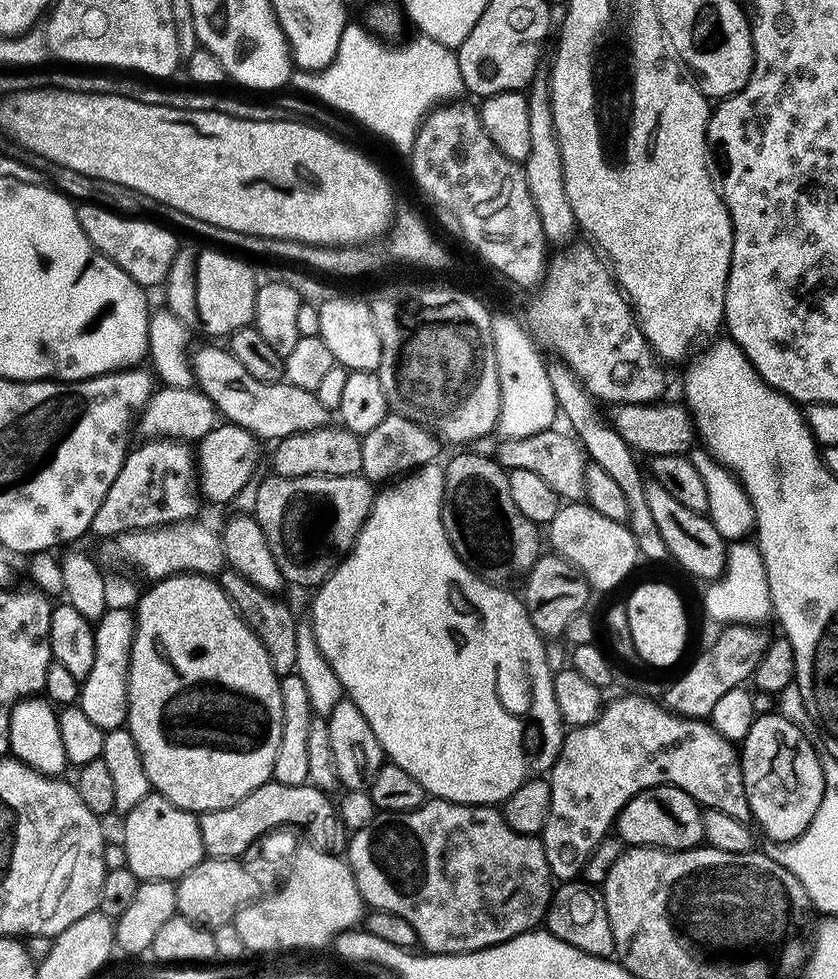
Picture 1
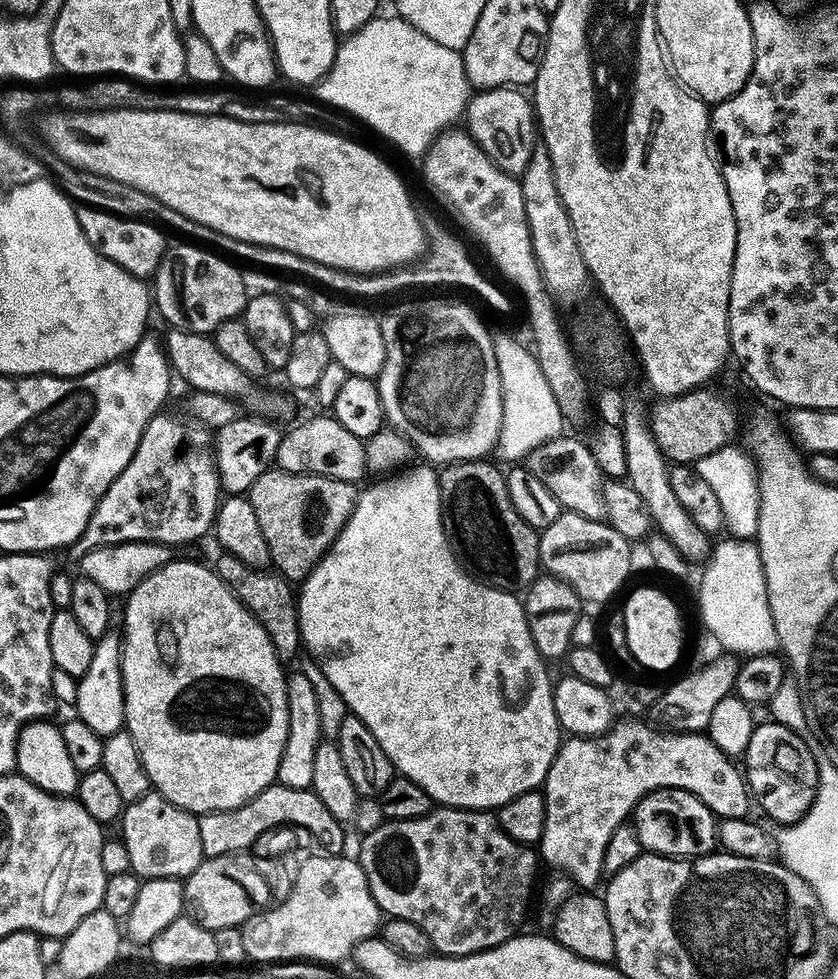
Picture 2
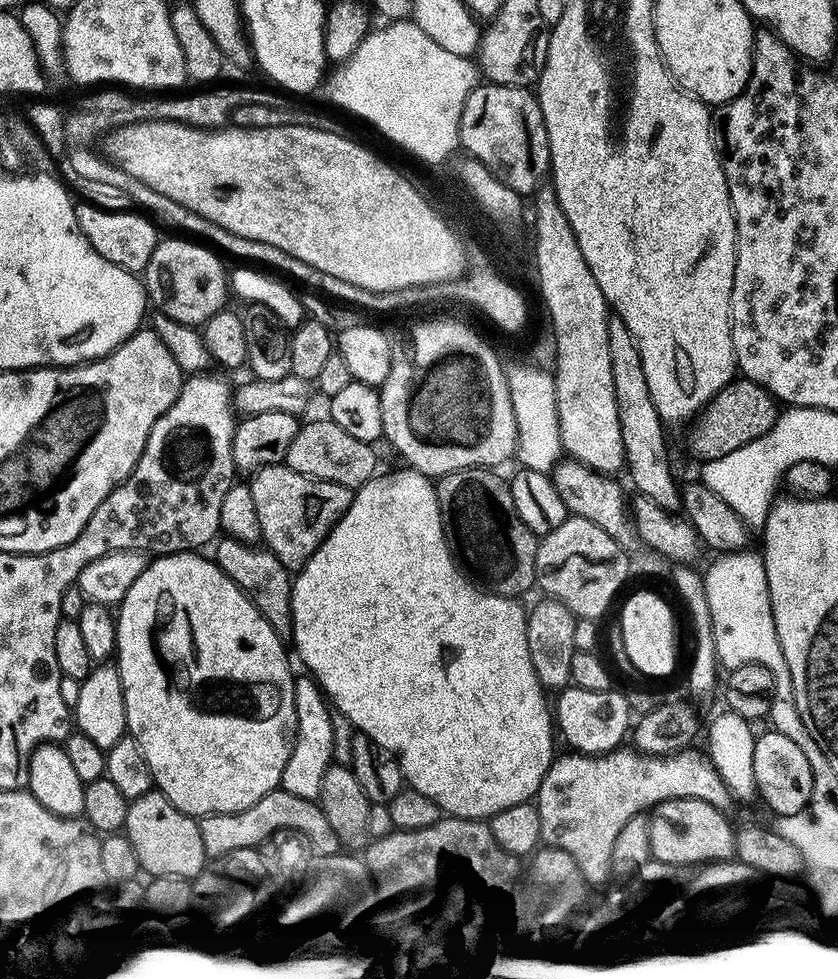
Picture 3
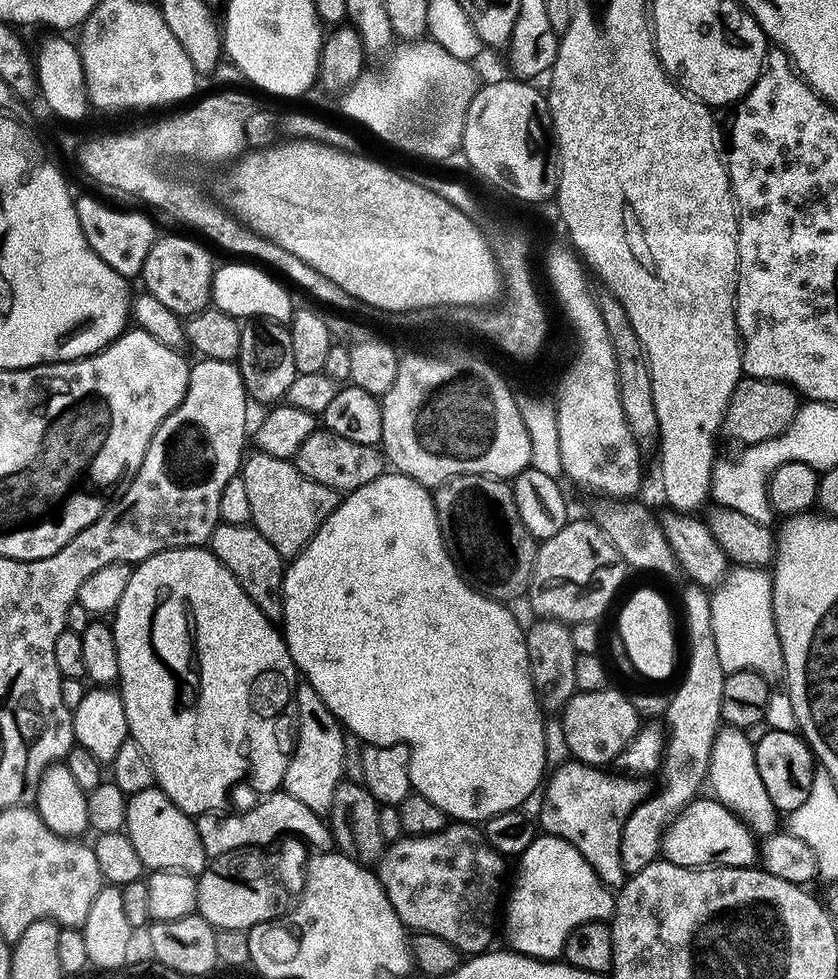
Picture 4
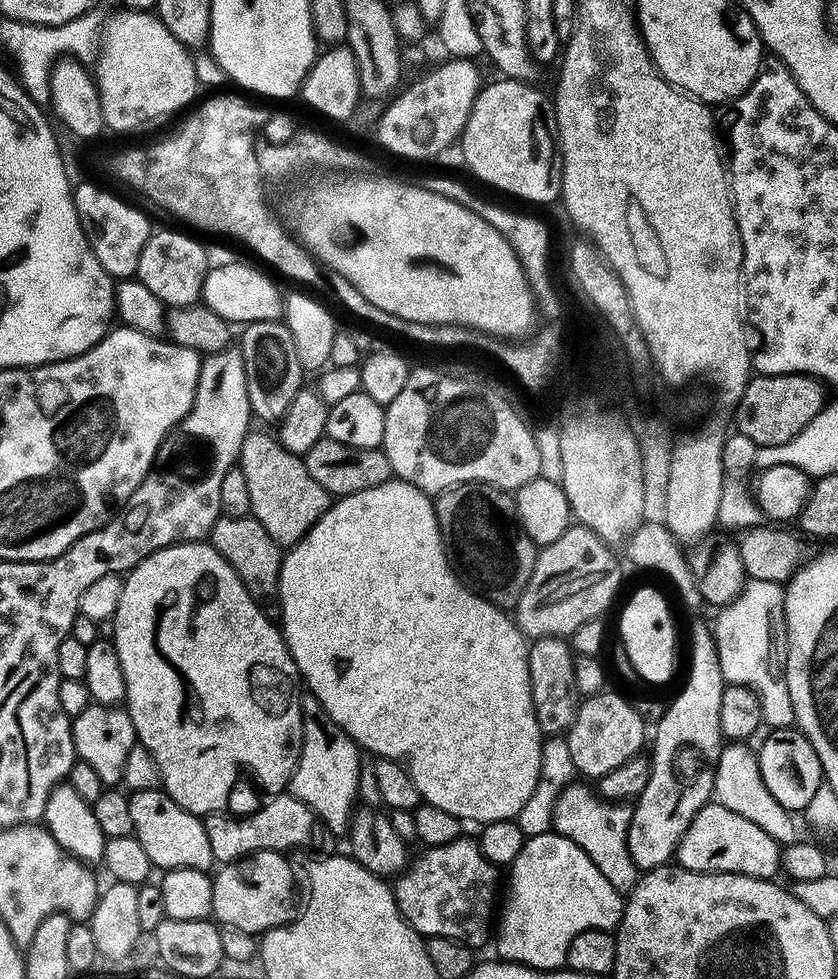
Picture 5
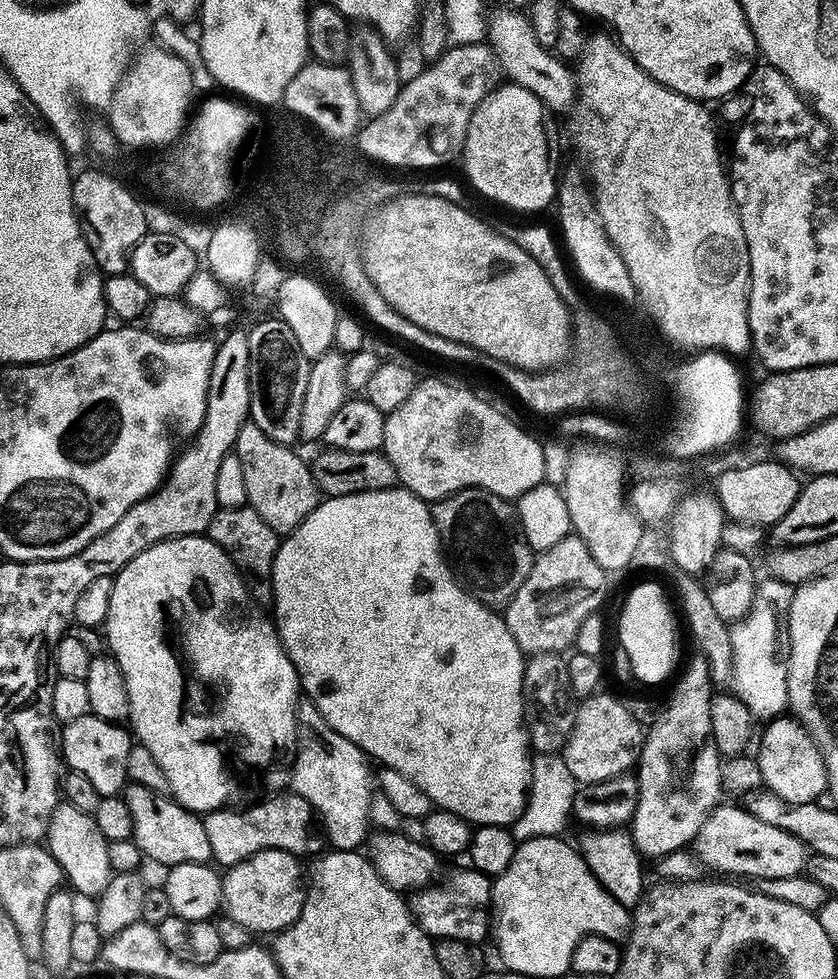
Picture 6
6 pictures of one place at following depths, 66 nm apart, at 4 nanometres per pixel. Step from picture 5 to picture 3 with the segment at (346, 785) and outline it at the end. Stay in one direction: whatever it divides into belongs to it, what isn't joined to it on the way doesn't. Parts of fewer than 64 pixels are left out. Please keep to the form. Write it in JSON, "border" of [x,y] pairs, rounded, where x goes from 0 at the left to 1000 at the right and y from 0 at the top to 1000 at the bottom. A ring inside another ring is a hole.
{"border":[[[371,689],[353,691],[351,701],[351,729],[353,730],[353,756],[346,766],[346,774],[341,778],[341,787],[337,787],[334,805],[346,811],[356,811],[356,815],[381,818],[385,792],[397,779],[396,763],[399,762],[399,745],[396,745],[396,728],[382,700]]]}

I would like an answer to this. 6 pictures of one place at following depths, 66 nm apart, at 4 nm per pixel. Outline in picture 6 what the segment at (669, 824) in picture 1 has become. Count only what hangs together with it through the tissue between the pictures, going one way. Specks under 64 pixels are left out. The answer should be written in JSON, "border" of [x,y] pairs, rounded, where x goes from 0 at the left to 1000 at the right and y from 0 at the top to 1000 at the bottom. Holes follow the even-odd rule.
{"border":[[[860,819],[850,826],[842,836],[838,848],[833,848],[828,859],[828,873],[841,888],[851,887],[851,892],[870,891],[870,896],[888,897],[883,895],[899,895],[902,901],[918,899],[919,897],[943,897],[956,894],[963,888],[967,877],[967,868],[947,852],[933,848],[928,844],[919,844],[909,840],[900,830],[894,829],[891,824],[878,821]]]}

